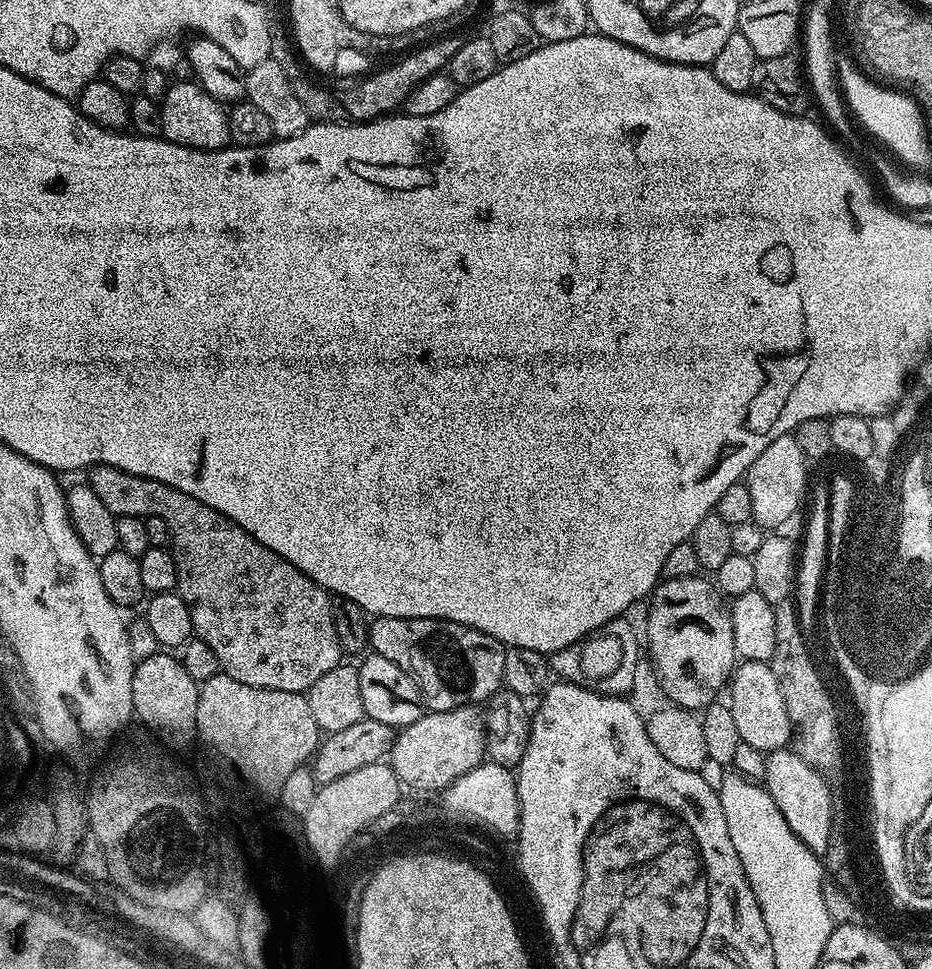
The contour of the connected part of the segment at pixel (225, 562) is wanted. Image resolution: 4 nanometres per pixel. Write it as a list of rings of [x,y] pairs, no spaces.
[[[97,464],[87,473],[86,480],[102,498],[106,510],[114,515],[157,516],[166,522],[170,551],[178,570],[175,591],[190,610],[193,633],[218,654],[223,675],[238,678],[246,686],[304,694],[326,670],[334,670],[341,663],[334,600],[328,589],[315,584],[286,558],[274,554],[274,550],[262,546],[226,514],[206,506],[206,502],[198,502],[198,498],[190,498],[182,490],[174,490],[174,486],[166,486],[166,482],[154,482],[114,466]]]

